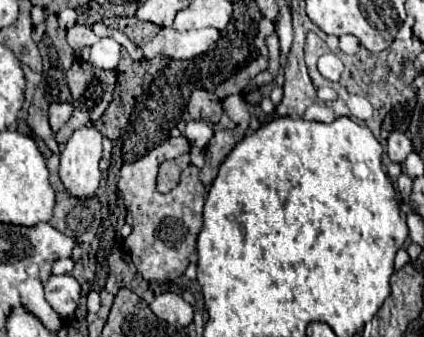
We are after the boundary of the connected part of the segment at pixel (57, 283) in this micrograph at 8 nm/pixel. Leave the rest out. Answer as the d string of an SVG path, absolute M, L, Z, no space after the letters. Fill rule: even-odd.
M51 275L45 283L45 299L47 303L67 319L79 305L79 283L71 275Z

